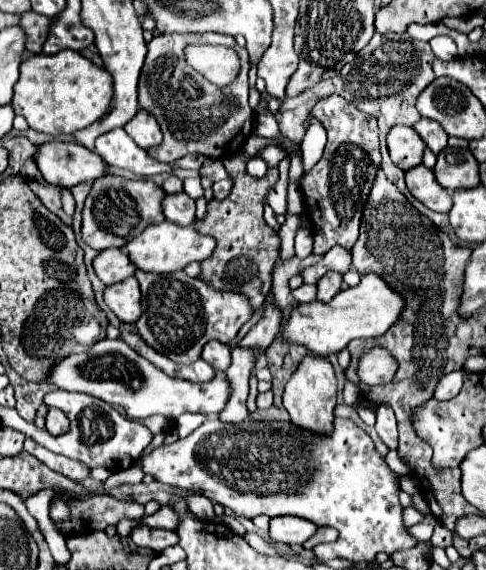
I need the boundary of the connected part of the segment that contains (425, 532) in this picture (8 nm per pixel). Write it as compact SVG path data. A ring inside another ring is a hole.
M427 514L423 522L419 522L419 524L415 524L415 526L409 526L407 532L409 532L417 542L425 542L425 540L431 538L435 524L437 524L437 520L433 518L433 514Z

